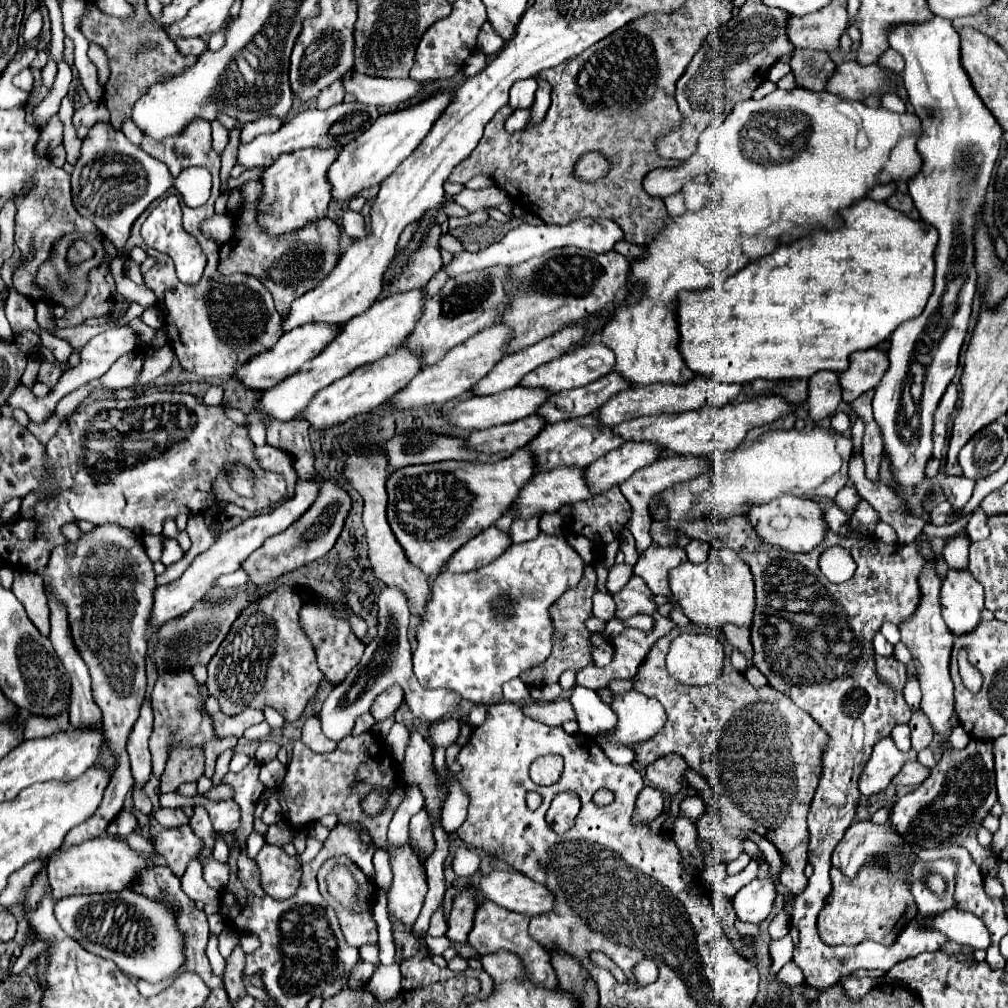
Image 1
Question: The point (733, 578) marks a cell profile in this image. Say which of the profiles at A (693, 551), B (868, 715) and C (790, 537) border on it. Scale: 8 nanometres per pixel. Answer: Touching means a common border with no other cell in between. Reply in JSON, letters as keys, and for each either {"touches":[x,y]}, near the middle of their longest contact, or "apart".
{"A":{"touches":[701,562]},"B":{"touches":[750,572]},"C":"apart"}

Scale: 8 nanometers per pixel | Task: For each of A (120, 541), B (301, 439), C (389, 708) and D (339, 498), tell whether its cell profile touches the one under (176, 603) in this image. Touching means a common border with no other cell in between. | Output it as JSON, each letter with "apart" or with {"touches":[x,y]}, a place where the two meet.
{"A":{"touches":[152,607]},"B":{"touches":[308,479]},"C":"apart","D":{"touches":[288,527]}}

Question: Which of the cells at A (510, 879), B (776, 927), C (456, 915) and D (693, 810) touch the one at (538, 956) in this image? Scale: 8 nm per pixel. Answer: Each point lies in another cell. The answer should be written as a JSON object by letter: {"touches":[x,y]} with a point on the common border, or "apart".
{"A":{"touches":[507,908]},"B":"apart","C":{"touches":[472,922]},"D":"apart"}

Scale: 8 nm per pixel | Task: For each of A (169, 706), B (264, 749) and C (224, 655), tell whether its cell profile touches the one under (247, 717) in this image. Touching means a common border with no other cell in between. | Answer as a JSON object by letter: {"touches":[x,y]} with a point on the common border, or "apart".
{"A":{"touches":[216,733]},"B":"apart","C":{"touches":[240,711]}}

